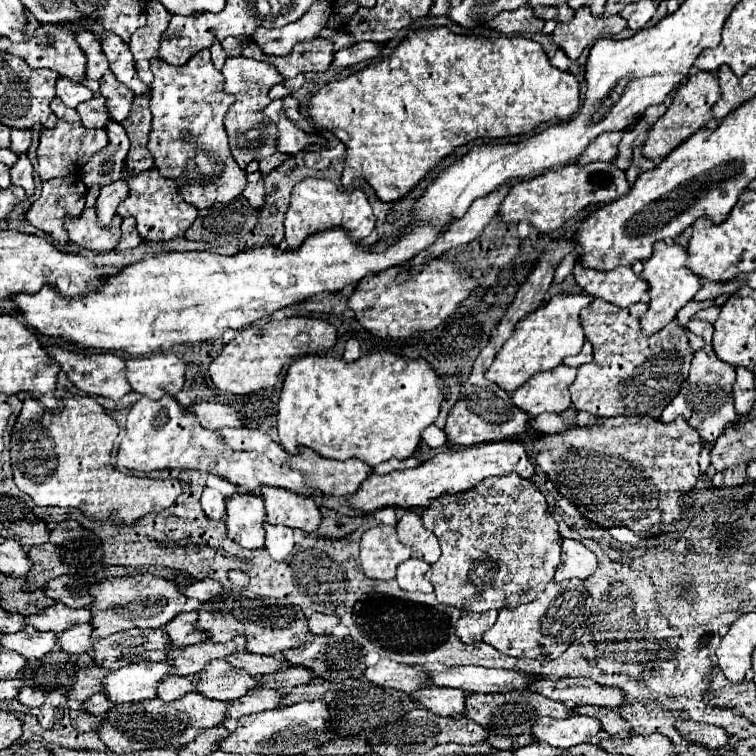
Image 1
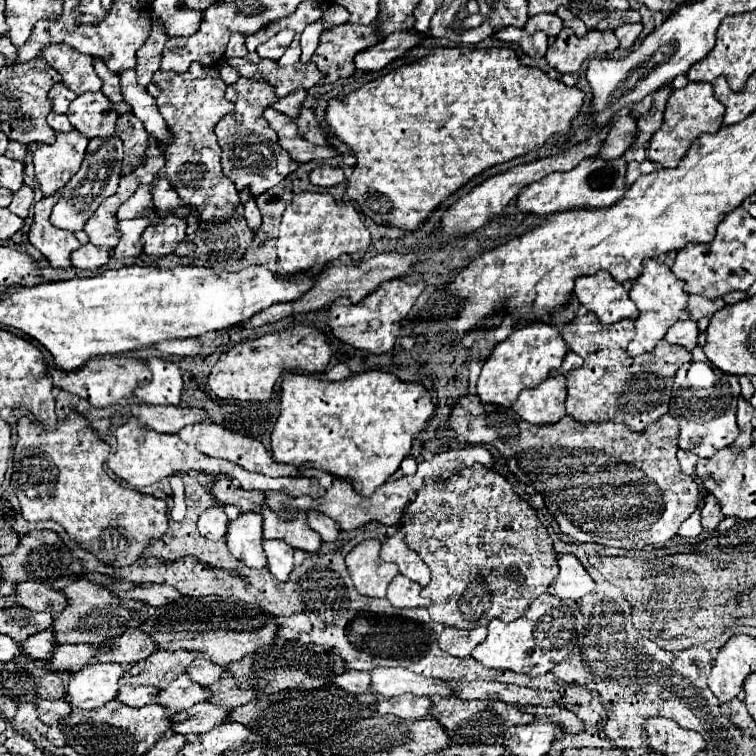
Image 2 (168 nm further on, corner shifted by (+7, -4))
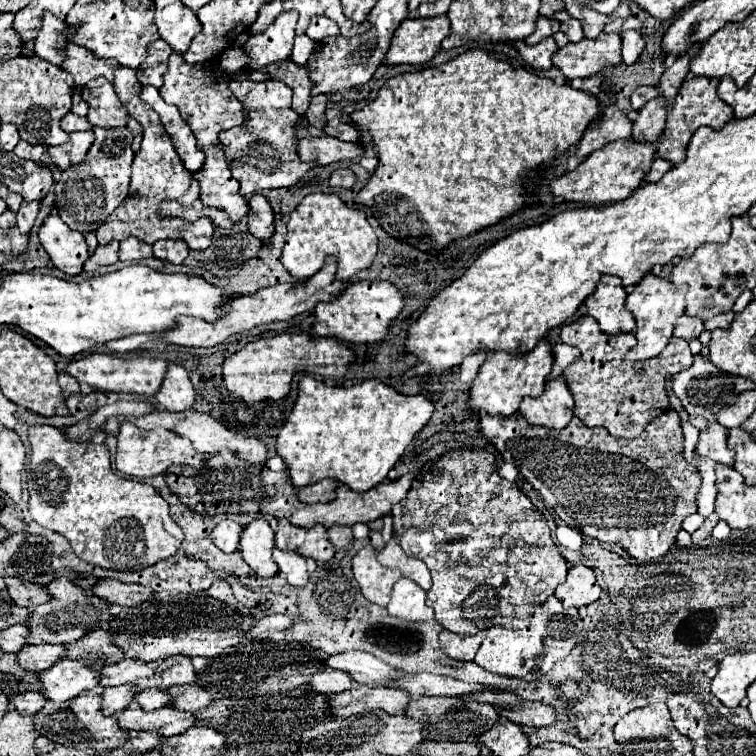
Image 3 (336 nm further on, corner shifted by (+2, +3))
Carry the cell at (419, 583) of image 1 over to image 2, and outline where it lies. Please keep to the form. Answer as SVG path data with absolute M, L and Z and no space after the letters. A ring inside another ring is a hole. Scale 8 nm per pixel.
M397 575L391 581L387 599L395 607L429 607L429 599L421 597L421 587L403 575Z

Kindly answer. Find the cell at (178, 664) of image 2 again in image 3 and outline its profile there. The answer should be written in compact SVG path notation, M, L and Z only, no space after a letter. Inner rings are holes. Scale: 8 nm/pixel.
M124 658L116 664L102 668L100 684L104 686L120 686L120 684L134 684L138 678L152 676L154 664L144 664L134 658Z

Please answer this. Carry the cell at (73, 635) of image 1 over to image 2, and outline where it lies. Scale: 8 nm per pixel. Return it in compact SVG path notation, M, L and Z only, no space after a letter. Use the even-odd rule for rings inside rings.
M51 629L47 631L39 631L39 635L31 635L31 639L25 639L23 643L19 643L21 647L21 653L31 657L31 659L49 659L51 657L51 651L55 647L53 643L53 633Z

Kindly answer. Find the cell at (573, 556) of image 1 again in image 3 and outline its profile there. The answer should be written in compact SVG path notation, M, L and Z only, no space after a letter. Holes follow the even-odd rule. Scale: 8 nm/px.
M572 564L568 570L568 578L560 584L554 596L568 608L568 606L586 606L600 598L600 586L596 582L594 572L584 564Z

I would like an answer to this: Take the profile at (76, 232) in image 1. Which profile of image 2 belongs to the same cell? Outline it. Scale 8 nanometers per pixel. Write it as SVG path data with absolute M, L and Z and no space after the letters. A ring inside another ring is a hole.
M91 243L71 253L71 261L77 269L97 269L109 263L109 249L99 249Z

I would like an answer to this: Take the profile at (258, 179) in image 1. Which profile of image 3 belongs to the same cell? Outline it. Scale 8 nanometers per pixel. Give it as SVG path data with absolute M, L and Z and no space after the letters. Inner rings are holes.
M252 196L250 198L250 214L248 214L248 230L252 236L266 242L274 232L274 214L264 196Z

